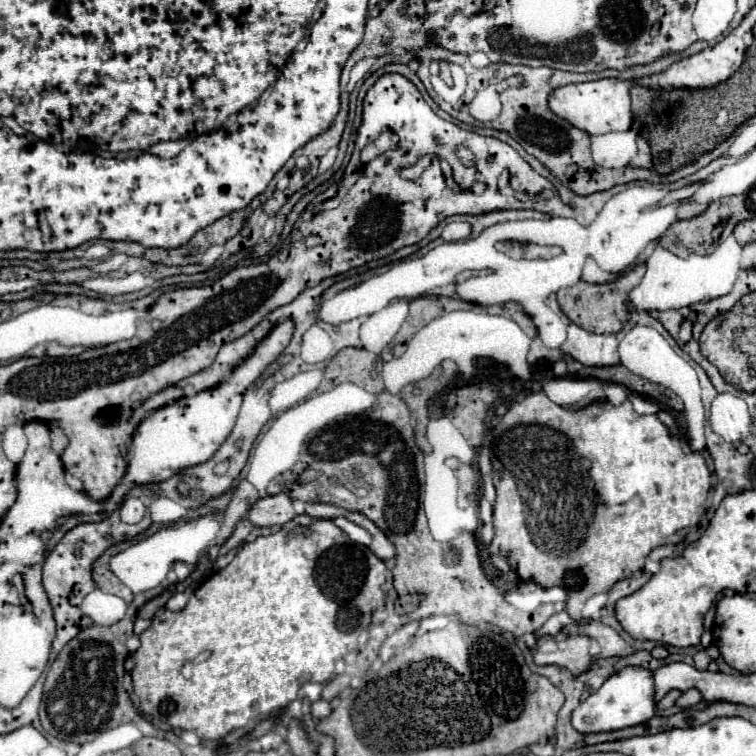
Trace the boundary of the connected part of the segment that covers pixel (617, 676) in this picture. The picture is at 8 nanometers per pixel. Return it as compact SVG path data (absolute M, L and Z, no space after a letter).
M623 667L613 673L601 689L591 693L572 713L571 724L579 733L601 733L601 731L617 731L633 725L641 725L649 721L657 713L657 703L653 699L653 671L645 667Z

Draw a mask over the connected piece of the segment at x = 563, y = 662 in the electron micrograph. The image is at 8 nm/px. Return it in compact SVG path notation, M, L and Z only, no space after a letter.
M573 635L563 641L557 641L555 637L539 637L533 649L533 661L537 665L559 665L573 675L579 675L589 669L593 661L589 655L589 637Z

